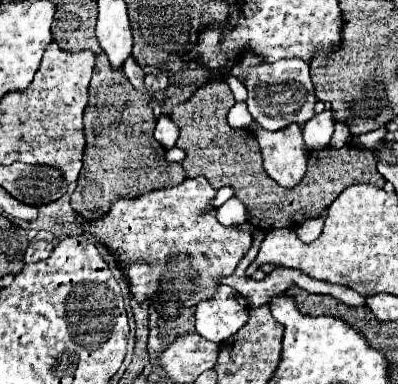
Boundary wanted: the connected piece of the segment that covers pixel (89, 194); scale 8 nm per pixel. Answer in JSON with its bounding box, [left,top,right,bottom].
[72,53,186,219]

